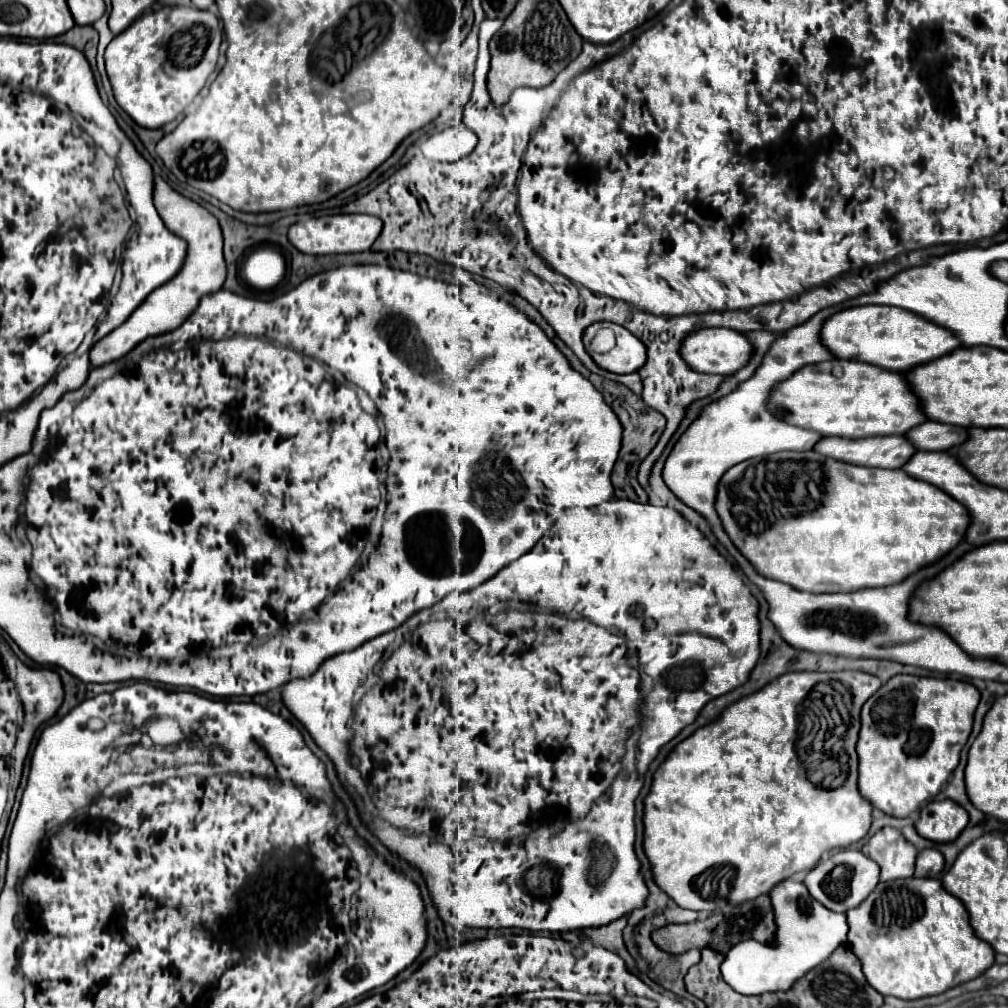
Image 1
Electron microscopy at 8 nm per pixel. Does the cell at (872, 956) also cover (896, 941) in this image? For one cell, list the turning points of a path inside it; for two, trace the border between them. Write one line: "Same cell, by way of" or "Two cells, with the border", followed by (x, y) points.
Same cell, by way of (873, 947), (887, 948)

